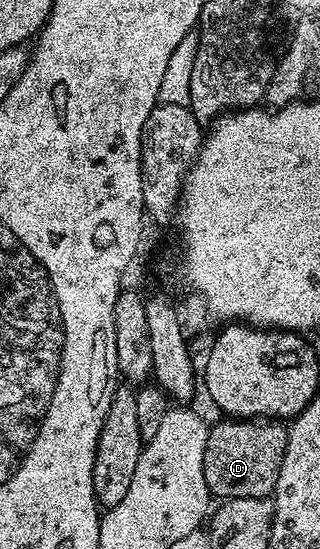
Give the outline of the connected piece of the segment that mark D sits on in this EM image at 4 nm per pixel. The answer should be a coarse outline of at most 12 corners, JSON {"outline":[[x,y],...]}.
{"outline":[[222,420],[205,441],[216,500],[274,492],[288,428]]}

